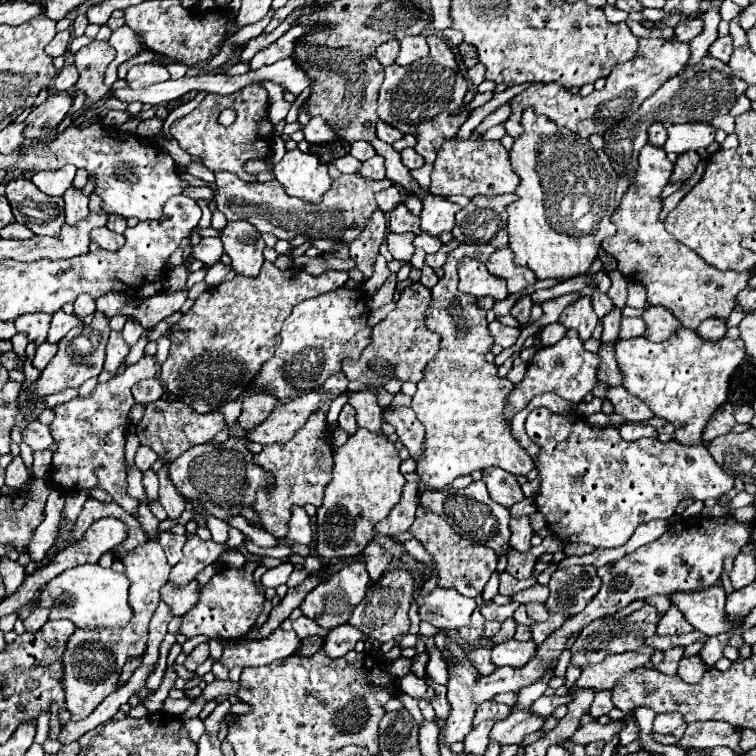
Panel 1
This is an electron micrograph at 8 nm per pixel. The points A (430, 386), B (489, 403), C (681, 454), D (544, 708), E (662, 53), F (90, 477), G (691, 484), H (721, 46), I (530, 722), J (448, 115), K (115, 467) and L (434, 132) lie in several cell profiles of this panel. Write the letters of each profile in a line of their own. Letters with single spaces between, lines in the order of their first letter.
A B
C G
D
E
F K
H
I
J L

